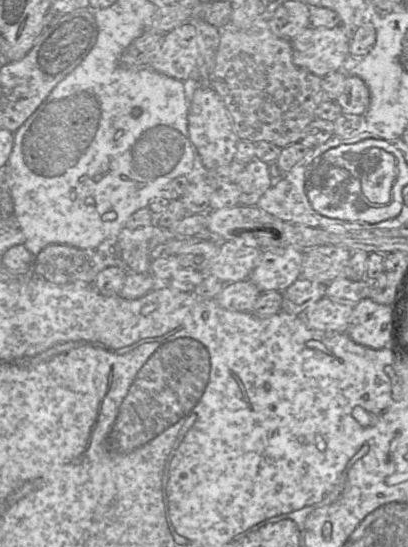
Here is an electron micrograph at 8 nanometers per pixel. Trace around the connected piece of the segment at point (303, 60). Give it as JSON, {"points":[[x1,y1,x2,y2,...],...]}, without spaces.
{"points":[[342,25,334,28,313,27,298,34,291,40,294,64,321,78,342,70,342,65,349,55,352,32,347,32]]}

